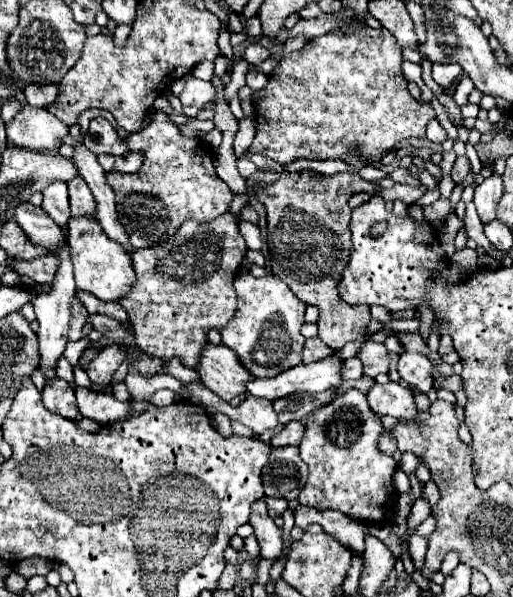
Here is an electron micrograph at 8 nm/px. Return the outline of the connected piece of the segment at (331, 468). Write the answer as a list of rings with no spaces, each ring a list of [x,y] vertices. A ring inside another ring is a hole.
[[[352,389],[338,395],[330,405],[320,407],[306,419],[306,431],[298,445],[302,461],[308,465],[308,483],[298,501],[316,509],[336,509],[356,513],[366,523],[380,523],[396,517],[392,505],[386,505],[386,493],[396,493],[392,475],[398,465],[392,457],[378,451],[378,437],[384,427],[372,413],[366,397]]]

